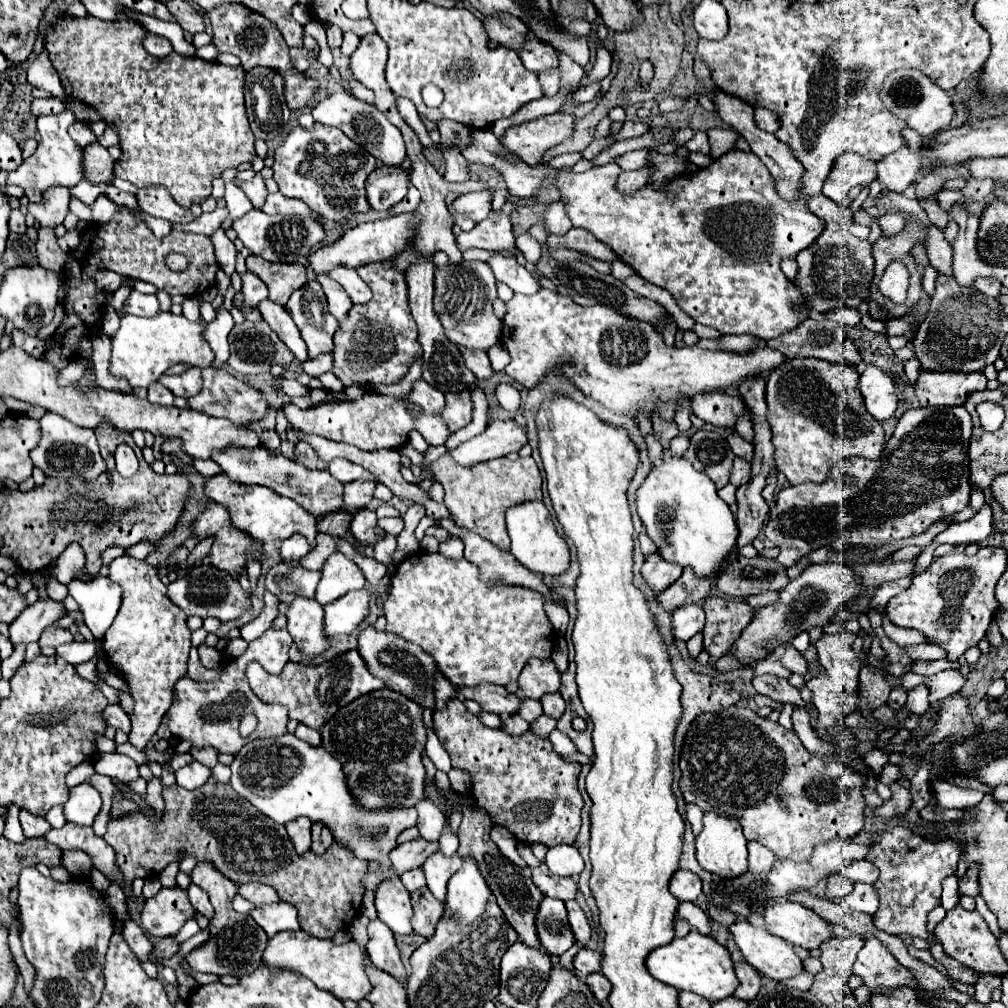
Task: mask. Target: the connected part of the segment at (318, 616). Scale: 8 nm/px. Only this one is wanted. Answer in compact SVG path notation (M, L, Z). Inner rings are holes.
M297 598L287 612L287 630L295 646L307 656L323 654L331 644L323 632L323 606L317 600Z

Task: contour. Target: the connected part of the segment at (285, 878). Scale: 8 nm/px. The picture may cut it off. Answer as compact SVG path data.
M213 776L191 792L177 784L165 788L163 798L165 814L161 824L149 824L141 812L109 820L105 842L117 854L126 896L132 894L135 878L158 876L167 864L179 860L183 852L185 856L195 856L197 862L211 862L237 886L247 882L273 886L283 902L297 908L301 930L315 938L333 938L359 916L365 894L361 878L367 874L367 864L355 860L339 844L333 844L323 856L315 856L313 852L299 856L293 852L283 826L265 818L253 804L237 796L229 784L221 784Z

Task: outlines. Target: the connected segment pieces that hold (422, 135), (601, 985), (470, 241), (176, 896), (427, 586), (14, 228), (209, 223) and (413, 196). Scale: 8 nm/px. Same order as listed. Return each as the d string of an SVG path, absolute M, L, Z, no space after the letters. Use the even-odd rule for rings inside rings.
M395 98L395 104L397 104L397 110L399 110L399 114L409 122L409 126L417 132L417 136L419 136L419 140L424 147L428 148L437 148L436 144L431 140L429 134L427 134L427 129L423 126L423 122L421 122L421 118L419 118L419 114L415 112L415 106L407 100L407 98Z
M591 974L585 978L585 984L591 988L593 996L599 1000L599 1002L605 1002L609 998L609 992L611 992L611 984L609 980L603 976L603 974Z
M491 210L491 214L475 224L475 228L471 232L461 232L457 236L457 244L461 248L461 252L469 250L469 248L483 248L483 250L513 250L517 254L518 262L525 266L527 270L538 272L534 264L527 264L523 254L517 250L515 246L515 238L511 232L511 218L507 214L503 214L501 210L495 212Z
M161 888L153 898L145 900L141 912L141 924L149 936L167 938L177 934L189 918L195 918L197 910L189 902L189 896L181 888Z
M417 552L397 566L385 598L387 632L397 634L429 652L439 672L453 686L479 686L483 682L507 686L515 682L529 658L549 660L553 652L553 626L543 610L547 596L529 588L507 588L479 580L479 568L469 560L451 560L443 554Z
M13 210L13 212L11 212L9 230L11 230L11 232L17 232L17 234L25 234L25 230L27 230L27 226L25 226L25 216L23 216L19 210Z
M217 208L215 212L203 214L203 216L199 216L195 222L191 222L191 224L187 224L187 226L176 226L176 224L173 224L173 229L205 234L205 236L211 238L225 218L227 218L227 210L225 210L225 208Z
M410 182L407 195L401 202L392 207L391 210L393 211L393 215L405 212L412 212L418 208L419 202L420 202L420 193L415 188L415 186Z

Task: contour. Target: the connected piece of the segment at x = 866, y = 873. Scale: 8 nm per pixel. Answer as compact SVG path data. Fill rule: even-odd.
M859 860L859 862L853 862L851 866L847 866L843 870L843 874L851 880L851 882L865 882L865 884L873 884L877 878L879 878L879 870L867 862L867 860Z

